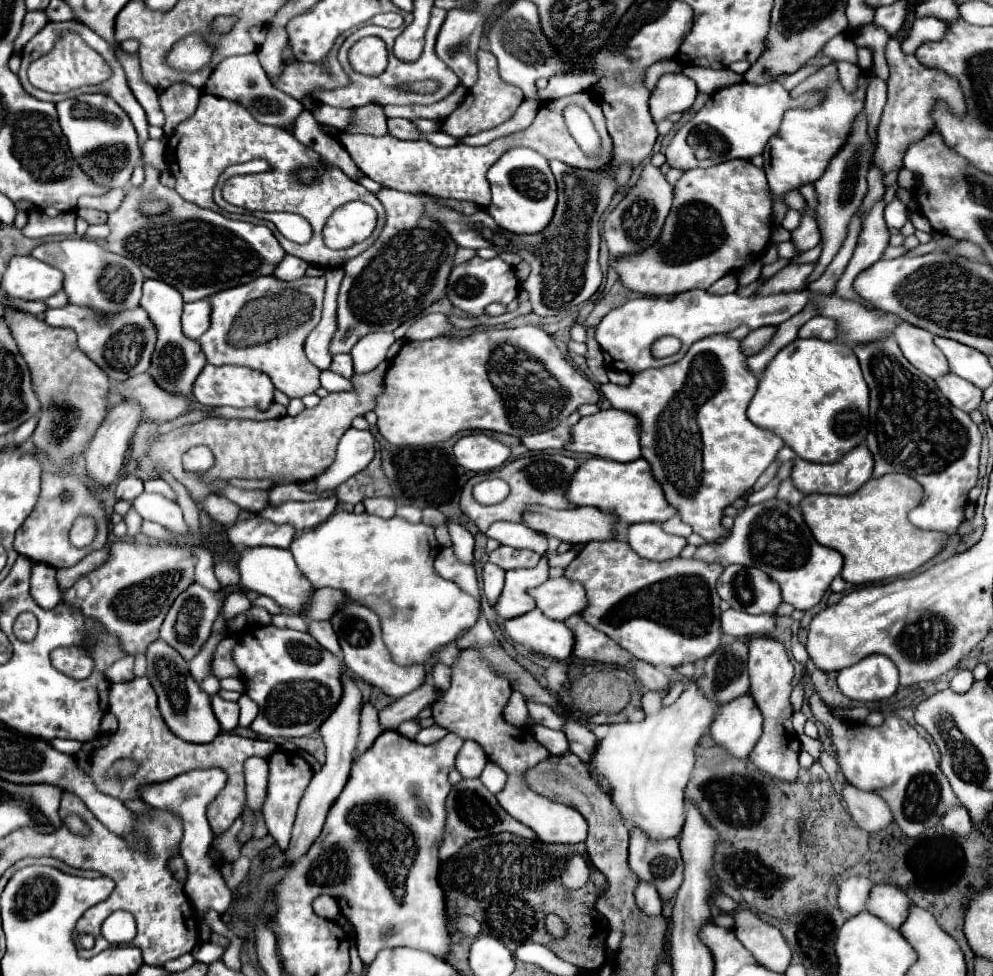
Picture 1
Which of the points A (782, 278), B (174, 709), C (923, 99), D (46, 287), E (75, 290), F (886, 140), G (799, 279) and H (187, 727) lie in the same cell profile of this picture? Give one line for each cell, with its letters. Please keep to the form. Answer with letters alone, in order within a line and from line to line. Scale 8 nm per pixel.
A G
B H
C F
D
E

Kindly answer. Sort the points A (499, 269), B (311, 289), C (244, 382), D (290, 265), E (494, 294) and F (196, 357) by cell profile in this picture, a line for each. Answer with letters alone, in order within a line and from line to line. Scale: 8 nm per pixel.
A E
B
C
D
F

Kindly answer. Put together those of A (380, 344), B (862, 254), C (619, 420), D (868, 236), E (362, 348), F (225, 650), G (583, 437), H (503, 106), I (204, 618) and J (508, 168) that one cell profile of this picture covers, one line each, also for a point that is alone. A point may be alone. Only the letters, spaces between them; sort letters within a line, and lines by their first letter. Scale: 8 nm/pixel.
A E
B D
C G
F
H
I
J

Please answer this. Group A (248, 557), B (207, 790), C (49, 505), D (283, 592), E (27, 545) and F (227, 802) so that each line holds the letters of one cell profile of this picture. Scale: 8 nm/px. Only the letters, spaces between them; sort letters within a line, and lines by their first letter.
A D
B
C E
F

